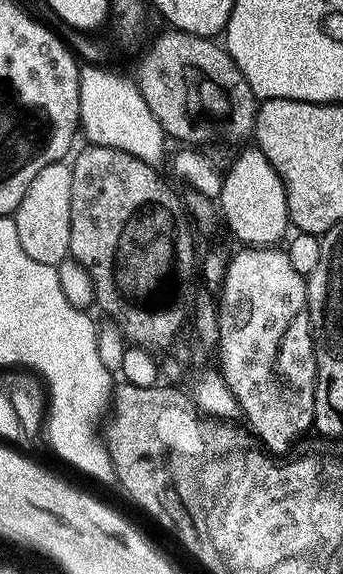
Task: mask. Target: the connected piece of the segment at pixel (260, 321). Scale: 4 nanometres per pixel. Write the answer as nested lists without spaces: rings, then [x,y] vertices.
[[[241,247],[238,250],[233,258],[228,258],[219,294],[221,306],[217,309],[215,321],[215,327],[219,331],[215,360],[218,361],[216,364],[221,378],[227,383],[231,395],[235,395],[237,406],[241,408],[241,417],[249,420],[248,428],[256,434],[260,444],[268,452],[285,455],[305,437],[305,432],[313,429],[317,368],[313,340],[309,334],[306,278],[291,267],[291,260],[284,248]]]

